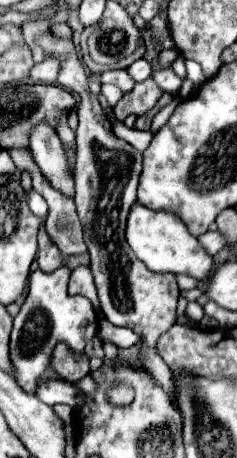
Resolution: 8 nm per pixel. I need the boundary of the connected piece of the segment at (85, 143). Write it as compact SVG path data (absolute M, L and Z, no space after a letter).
M46 30L36 38L36 44L44 50L46 56L60 58L60 72L56 84L64 90L70 90L80 96L78 118L80 126L76 130L76 208L78 218L84 228L84 242L90 252L90 270L98 288L98 300L104 316L116 324L132 328L144 336L144 348L140 366L146 368L156 382L174 398L174 374L156 354L156 340L176 322L176 302L180 288L176 276L150 272L132 252L126 242L126 220L128 210L136 202L136 186L142 168L142 152L138 152L128 142L114 136L108 118L102 112L100 102L88 90L88 74L84 64L78 58L76 46L70 38L56 38L52 30Z

